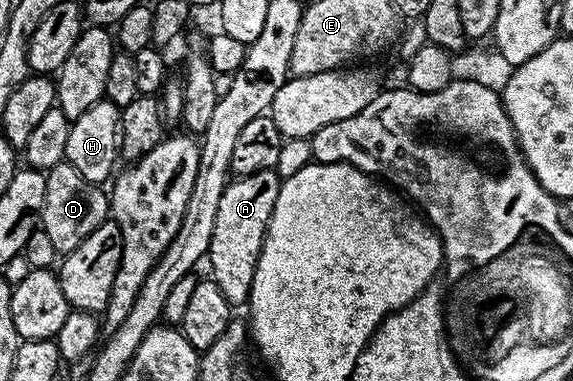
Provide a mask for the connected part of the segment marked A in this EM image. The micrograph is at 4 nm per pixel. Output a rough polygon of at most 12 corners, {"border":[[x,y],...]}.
{"border":[[231,178],[212,228],[209,274],[249,298],[282,179]]}

